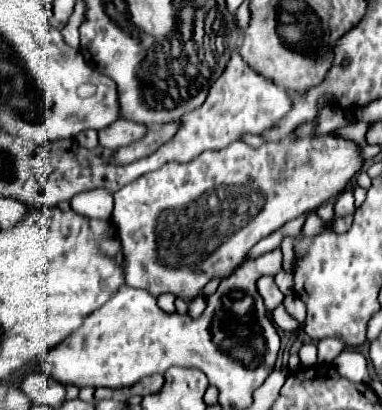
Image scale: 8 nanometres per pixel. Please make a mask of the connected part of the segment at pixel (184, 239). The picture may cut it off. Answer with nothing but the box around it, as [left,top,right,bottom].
[112,134,362,302]

